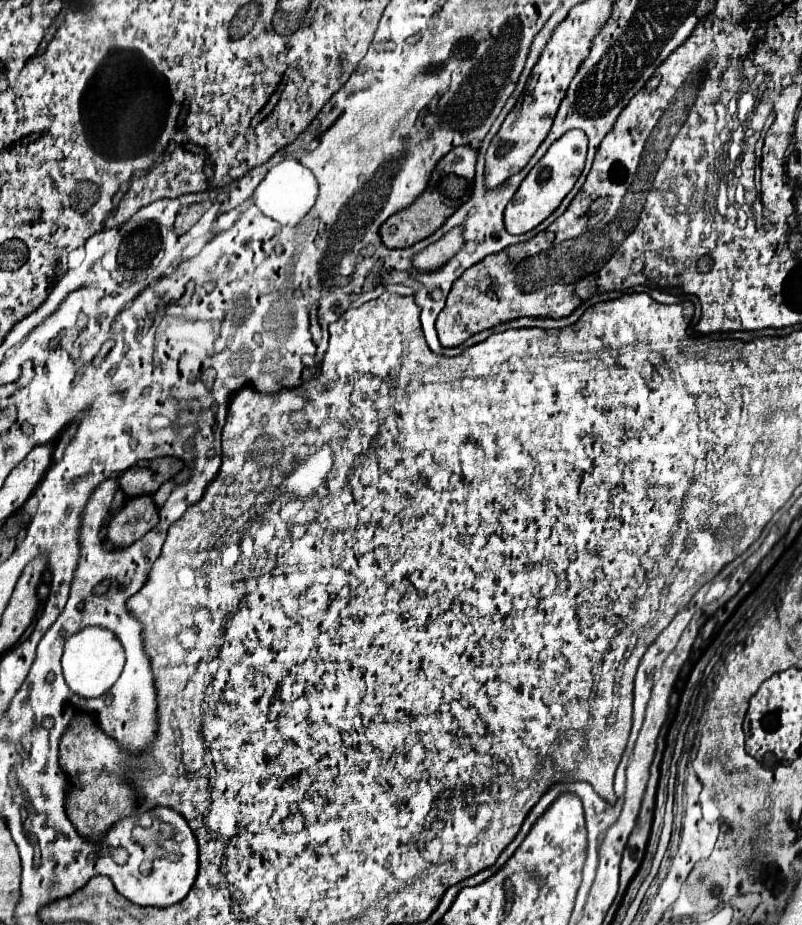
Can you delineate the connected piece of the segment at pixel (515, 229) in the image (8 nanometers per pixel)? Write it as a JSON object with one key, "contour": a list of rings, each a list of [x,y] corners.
{"contour":[[[568,130],[562,138],[558,138],[548,152],[542,156],[542,160],[530,170],[530,174],[522,180],[518,192],[510,200],[504,212],[504,224],[508,232],[512,234],[526,234],[538,224],[542,224],[564,200],[564,196],[574,188],[578,176],[584,170],[586,162],[586,150],[588,150],[588,138],[582,130]]]}

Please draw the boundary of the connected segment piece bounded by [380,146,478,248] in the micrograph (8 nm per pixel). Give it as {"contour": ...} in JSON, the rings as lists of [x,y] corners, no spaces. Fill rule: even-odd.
{"contour":[[[460,146],[460,148],[454,148],[450,154],[446,154],[438,162],[436,170],[432,172],[432,182],[430,182],[428,190],[420,196],[420,200],[416,200],[416,204],[412,204],[404,212],[390,216],[382,224],[380,236],[382,236],[384,244],[388,248],[410,248],[416,242],[432,236],[470,196],[472,186],[474,186],[472,180],[476,174],[476,160],[478,160],[478,152],[472,150],[470,146]]]}

